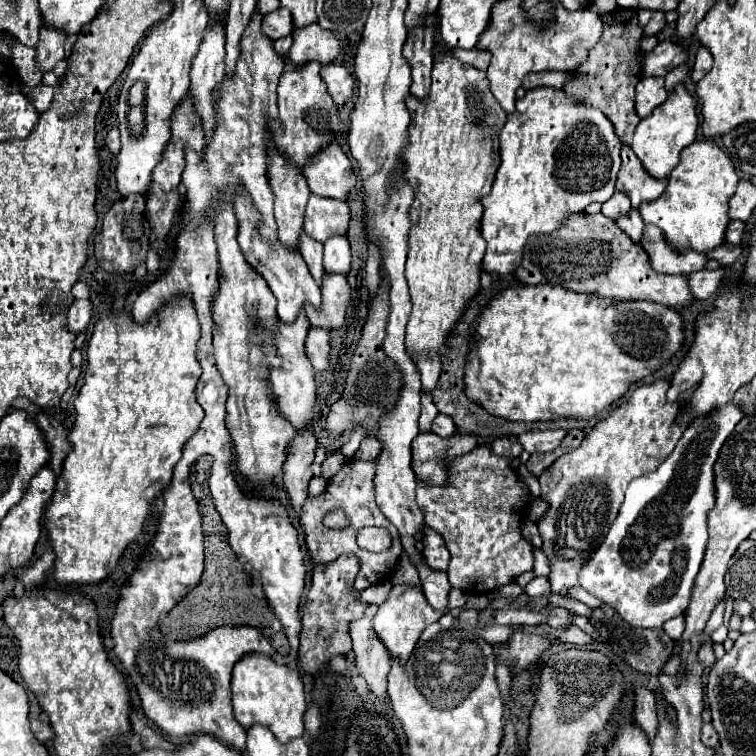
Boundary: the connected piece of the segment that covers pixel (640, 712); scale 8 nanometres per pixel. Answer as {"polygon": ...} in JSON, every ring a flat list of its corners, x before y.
{"polygon":[[637,683,637,689,635,689,635,721,637,725,647,733,649,741,653,741,653,737,657,735,657,725,659,725,659,719,657,719,657,705,655,705,655,695,641,687]]}

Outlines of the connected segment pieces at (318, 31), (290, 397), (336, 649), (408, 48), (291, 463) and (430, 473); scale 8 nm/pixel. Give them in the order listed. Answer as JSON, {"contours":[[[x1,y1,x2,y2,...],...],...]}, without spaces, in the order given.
{"contours":[[[313,23,293,33,289,61,293,69,301,69,309,61,317,61,319,65,331,65,339,53,341,53,341,45,335,39,335,35]],[[301,313,301,317,297,317,297,321,293,325,285,325,285,323,279,325,279,335,275,339,275,345,277,345,279,355,283,357,283,369,271,371,271,385,273,385,273,393,277,397,277,405,287,415,287,419,291,421,291,425,297,431,311,429,315,401,317,401,315,371,305,355,305,339,307,339,309,327,311,325,309,325,309,319,305,317,305,313]],[[353,555,339,557,331,563,315,563,311,589,307,593,307,603,303,607,303,629,301,629,301,647,297,665,305,671,307,677,321,673,321,667,327,665,335,655,347,655,351,651,349,623,361,619,369,603,361,601,361,591,353,589,357,577,357,559]],[[429,17,427,25,415,29,403,47,403,57,411,65,411,95,419,101,425,101,431,87,431,69,433,69,433,17]],[[297,433,295,443,293,443,287,463,285,463,283,483,285,483,291,507,297,515,301,515,301,507,307,499,307,485,309,485,309,479,313,477,309,465,313,461,315,447,317,447,317,443,311,433]],[[419,433,413,439,413,471,425,485,443,485,449,477,449,463,475,447,477,437,473,435,457,433,443,439,435,433]]]}

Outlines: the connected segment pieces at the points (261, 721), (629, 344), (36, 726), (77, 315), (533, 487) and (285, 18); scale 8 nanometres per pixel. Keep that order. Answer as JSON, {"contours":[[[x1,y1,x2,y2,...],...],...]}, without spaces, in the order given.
{"contours":[[[245,655,241,661,237,661,233,669,231,691,233,691,231,703,235,719,245,729,251,729,253,725,263,725,281,743,287,743,303,735,305,691,297,671,285,665,277,665,273,659,267,659,265,655]],[[515,285,499,293,483,309,477,335,479,343,465,367,465,393,471,401,497,417,513,421,557,421,567,417,587,421,681,351,685,327,675,309,651,301,601,299,555,285]],[[31,721,31,731,33,731,33,735,35,735,41,743,45,743,45,741,49,741,49,739,53,737,51,727,49,727,47,723,41,723,41,721]],[[75,299,67,313,67,329,73,333,81,333,89,327,93,319,93,303,91,299]],[[520,464,518,467,518,473,520,476,525,480,530,490,530,493,535,497,538,498,541,495,541,487,538,481,538,478,531,474,524,464]],[[275,9,271,13,267,13,261,21,261,31,265,37,269,39,281,39,285,35,289,35,293,29,293,23,291,23,291,17,289,17,289,11,285,9]]]}

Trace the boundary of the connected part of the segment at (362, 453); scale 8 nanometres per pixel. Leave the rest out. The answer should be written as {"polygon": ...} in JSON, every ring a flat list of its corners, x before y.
{"polygon":[[364,438,355,452,355,459,371,460,375,459,382,449,382,443,376,438]]}

